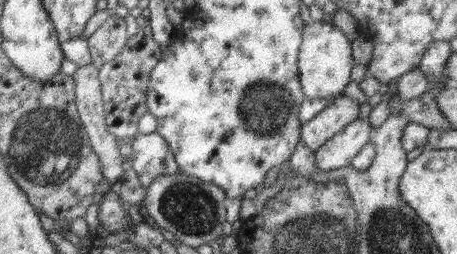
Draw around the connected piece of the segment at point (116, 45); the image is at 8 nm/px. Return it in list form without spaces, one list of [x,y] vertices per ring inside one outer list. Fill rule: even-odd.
[[[111,16],[86,40],[90,50],[92,64],[98,71],[100,66],[115,58],[129,40],[127,24],[124,18]]]

